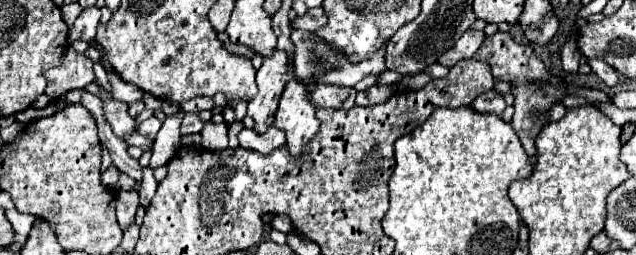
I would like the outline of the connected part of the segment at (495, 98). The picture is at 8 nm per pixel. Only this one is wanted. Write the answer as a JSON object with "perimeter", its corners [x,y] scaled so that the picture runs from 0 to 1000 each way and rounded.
{"perimeter":[[[772,349],[772,357],[766,357],[766,365],[756,365],[756,373],[741,404],[741,420],[744,420],[747,435],[756,435],[756,443],[781,443],[781,451],[788,451],[791,427],[794,427],[794,388],[791,388],[788,365],[781,365],[778,349]]]}

